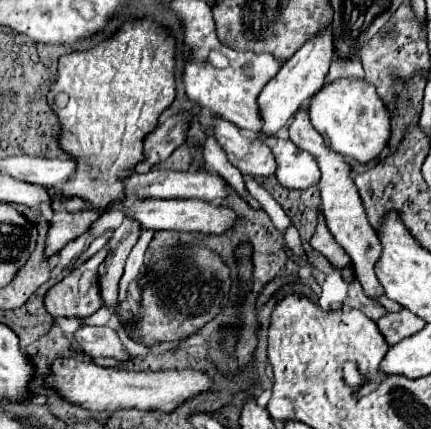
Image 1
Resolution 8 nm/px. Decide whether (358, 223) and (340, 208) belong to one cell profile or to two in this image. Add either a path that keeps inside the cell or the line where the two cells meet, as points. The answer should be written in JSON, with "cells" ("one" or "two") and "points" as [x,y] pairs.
{"cells":"one","points":[[348,215]]}

